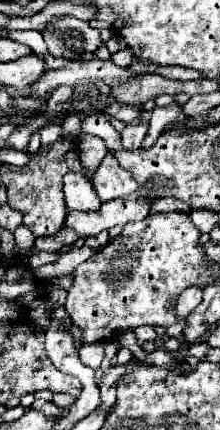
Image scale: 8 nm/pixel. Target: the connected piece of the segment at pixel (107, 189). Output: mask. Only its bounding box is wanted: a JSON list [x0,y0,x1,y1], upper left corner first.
[91,153,139,201]

